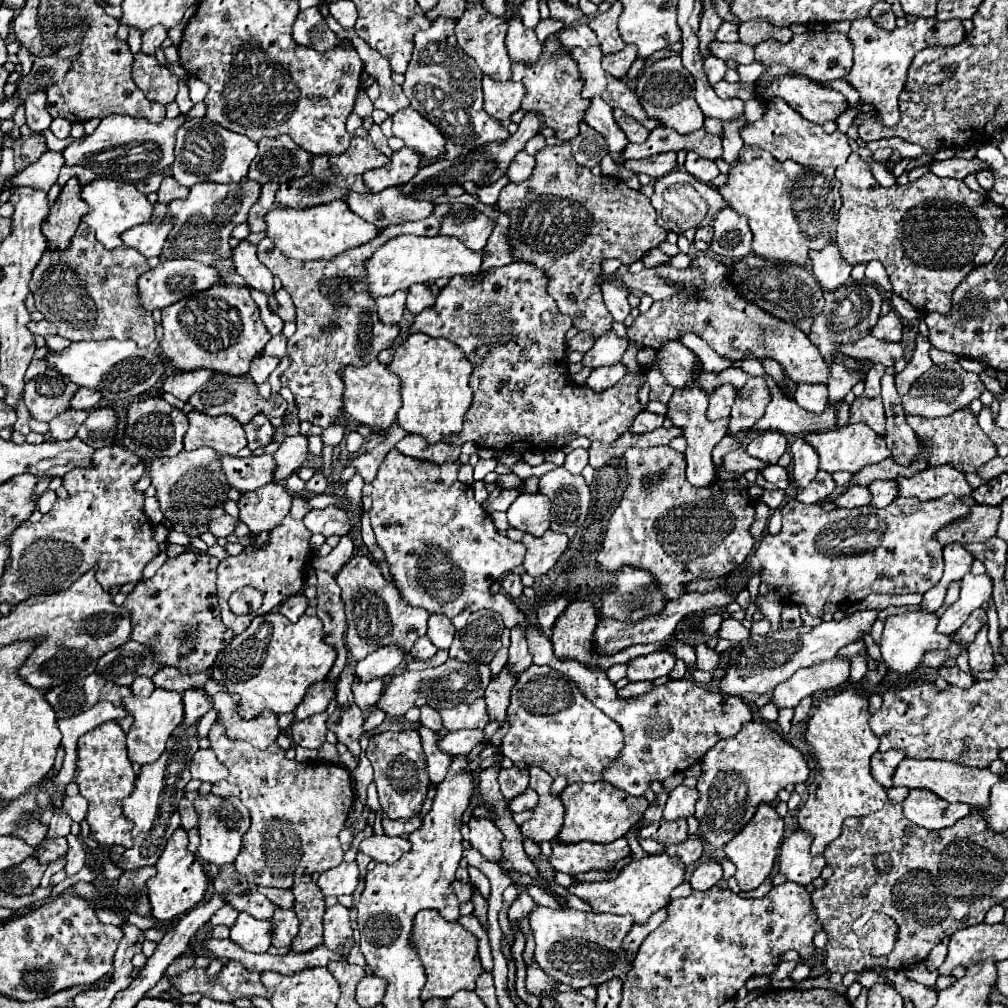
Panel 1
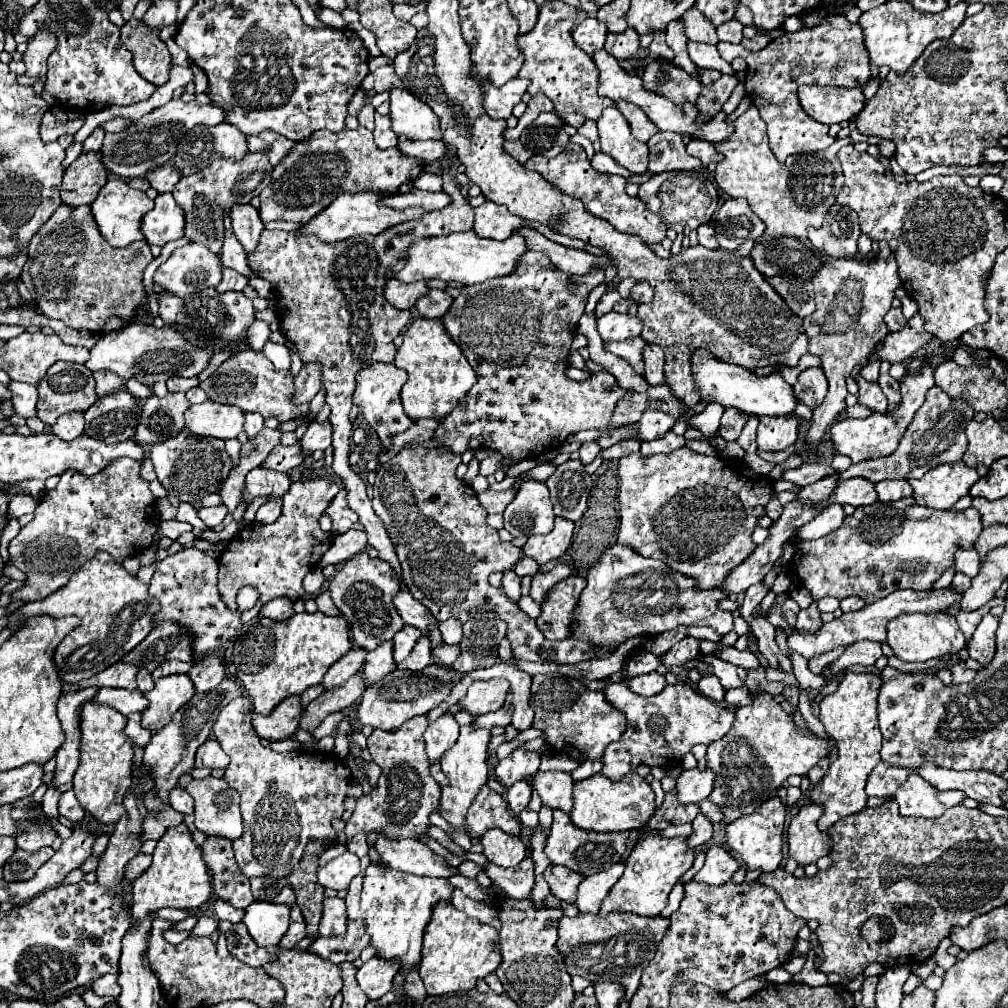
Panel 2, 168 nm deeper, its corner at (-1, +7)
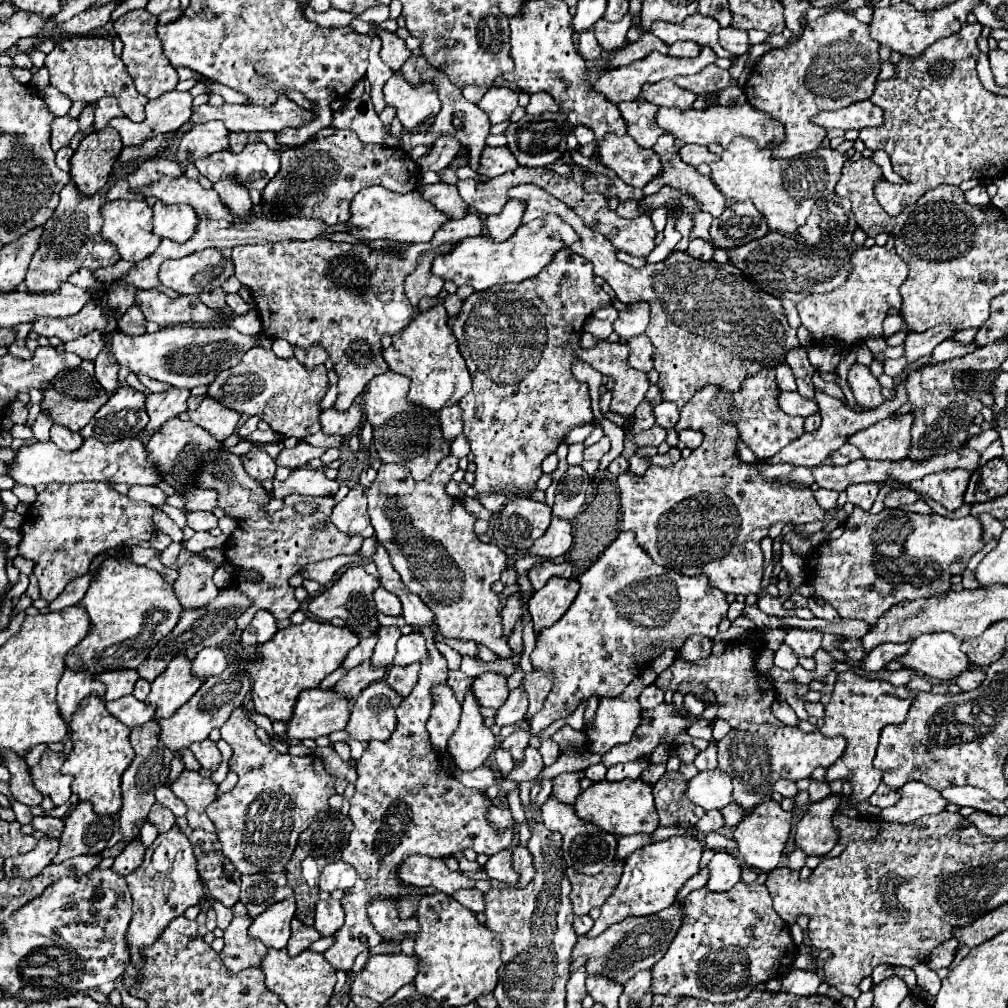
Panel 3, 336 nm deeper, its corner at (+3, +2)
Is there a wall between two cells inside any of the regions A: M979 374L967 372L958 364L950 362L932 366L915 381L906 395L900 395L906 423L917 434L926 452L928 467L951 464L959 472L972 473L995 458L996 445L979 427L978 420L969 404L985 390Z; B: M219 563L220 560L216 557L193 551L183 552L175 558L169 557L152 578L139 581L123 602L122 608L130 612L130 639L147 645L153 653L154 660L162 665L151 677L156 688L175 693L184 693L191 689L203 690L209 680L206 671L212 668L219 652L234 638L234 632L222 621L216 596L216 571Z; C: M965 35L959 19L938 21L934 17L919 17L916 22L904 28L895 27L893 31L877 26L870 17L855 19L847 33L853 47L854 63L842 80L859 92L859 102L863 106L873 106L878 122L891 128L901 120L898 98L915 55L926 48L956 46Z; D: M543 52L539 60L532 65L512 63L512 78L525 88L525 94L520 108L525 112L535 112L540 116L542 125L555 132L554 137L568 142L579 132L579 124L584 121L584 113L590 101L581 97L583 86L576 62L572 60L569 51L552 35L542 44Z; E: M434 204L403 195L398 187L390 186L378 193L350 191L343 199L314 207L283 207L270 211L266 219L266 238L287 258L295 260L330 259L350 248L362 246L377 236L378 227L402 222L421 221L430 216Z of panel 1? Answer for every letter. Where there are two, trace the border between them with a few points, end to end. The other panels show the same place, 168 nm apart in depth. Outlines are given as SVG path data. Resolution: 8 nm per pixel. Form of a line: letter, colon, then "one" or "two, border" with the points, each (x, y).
A: two, border (968, 407), (960, 407), (948, 415), (937, 417), (925, 417), (917, 414), (906, 415)
B: two, border (162, 665), (172, 665), (186, 673), (205, 672)
C: one
D: one
E: two, border (342, 199), (354, 213), (377, 227)

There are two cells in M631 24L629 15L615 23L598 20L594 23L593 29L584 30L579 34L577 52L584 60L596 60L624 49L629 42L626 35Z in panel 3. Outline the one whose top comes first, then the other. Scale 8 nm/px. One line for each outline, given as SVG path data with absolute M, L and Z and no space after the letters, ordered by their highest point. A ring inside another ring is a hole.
M625 15L620 22L606 22L606 20L600 19L594 23L593 31L596 41L600 43L604 55L609 56L617 50L624 49L629 42L626 35L631 24L632 20L629 15Z
M593 29L584 30L578 36L578 49L580 56L584 60L596 60L601 59L604 56L600 43L596 41L595 32Z

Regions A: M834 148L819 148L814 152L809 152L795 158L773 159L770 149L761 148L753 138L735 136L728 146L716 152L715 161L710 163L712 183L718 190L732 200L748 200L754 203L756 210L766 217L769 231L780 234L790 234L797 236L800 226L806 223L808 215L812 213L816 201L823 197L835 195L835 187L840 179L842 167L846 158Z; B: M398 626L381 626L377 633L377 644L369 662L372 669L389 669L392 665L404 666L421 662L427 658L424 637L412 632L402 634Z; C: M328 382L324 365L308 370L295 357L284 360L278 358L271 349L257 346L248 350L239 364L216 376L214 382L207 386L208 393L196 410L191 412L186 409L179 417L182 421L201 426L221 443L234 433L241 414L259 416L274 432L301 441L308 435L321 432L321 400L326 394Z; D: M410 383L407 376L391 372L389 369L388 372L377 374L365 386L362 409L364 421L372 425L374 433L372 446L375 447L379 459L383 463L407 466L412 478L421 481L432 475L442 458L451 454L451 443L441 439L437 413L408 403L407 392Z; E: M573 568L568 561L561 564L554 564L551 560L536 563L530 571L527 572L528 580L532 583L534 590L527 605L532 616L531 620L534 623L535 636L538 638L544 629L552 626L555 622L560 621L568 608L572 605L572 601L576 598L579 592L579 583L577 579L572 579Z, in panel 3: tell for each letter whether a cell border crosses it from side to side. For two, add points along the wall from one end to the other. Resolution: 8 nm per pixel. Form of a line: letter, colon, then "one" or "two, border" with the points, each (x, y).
A: one
B: two, border (402, 634), (397, 639), (393, 664)
C: two, border (206, 396), (216, 399), (240, 414)
D: one
E: two, border (570, 577), (553, 576), (543, 586), (534, 591)

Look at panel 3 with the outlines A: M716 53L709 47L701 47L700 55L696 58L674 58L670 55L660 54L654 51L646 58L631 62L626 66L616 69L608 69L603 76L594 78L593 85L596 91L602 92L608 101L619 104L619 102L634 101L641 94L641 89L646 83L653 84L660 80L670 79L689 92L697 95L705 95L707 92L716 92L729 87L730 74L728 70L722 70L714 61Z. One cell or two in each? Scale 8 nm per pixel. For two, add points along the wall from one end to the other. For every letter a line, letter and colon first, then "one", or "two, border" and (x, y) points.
A: two, border (713, 63), (708, 63), (693, 74), (676, 76), (672, 79)

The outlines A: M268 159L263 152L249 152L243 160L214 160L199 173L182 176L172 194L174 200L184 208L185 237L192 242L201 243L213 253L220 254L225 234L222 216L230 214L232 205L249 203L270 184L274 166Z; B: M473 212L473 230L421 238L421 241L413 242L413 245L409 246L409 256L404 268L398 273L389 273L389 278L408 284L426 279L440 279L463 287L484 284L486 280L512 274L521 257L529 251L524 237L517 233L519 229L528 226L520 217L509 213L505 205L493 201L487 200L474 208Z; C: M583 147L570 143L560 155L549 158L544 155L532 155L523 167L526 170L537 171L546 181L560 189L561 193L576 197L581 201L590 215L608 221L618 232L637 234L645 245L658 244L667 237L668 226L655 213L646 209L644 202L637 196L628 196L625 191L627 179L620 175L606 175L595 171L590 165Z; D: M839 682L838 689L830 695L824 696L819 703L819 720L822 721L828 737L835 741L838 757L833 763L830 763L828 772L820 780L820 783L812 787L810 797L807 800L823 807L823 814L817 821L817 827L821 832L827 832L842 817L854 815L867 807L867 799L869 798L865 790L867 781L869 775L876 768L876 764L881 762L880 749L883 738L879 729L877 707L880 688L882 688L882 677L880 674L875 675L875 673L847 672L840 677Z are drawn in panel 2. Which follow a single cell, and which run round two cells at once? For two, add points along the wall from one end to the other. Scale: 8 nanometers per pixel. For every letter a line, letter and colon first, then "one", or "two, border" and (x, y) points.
A: one
B: two, border (472, 231), (477, 236), (495, 240), (503, 240), (516, 232)
C: one
D: one

